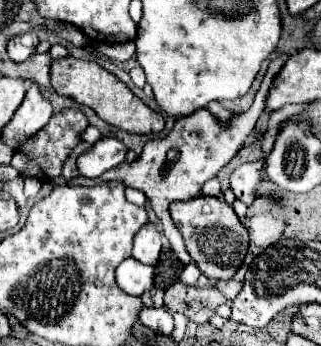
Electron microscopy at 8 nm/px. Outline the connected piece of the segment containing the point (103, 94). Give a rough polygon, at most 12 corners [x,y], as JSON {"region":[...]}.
{"region":[[95,62],[51,64],[57,94],[131,134],[157,134],[165,118]]}

